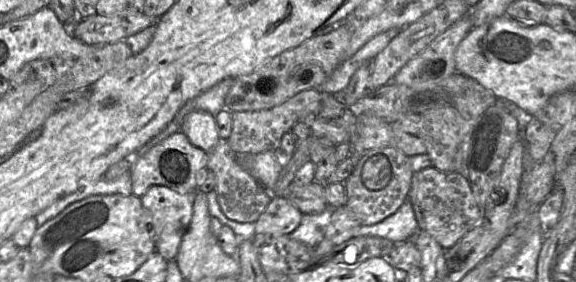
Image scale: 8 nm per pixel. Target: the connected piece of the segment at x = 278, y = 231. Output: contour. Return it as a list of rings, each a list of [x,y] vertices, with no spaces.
[[[273,196],[269,205],[255,222],[255,234],[280,236],[292,233],[303,214],[286,196]]]

